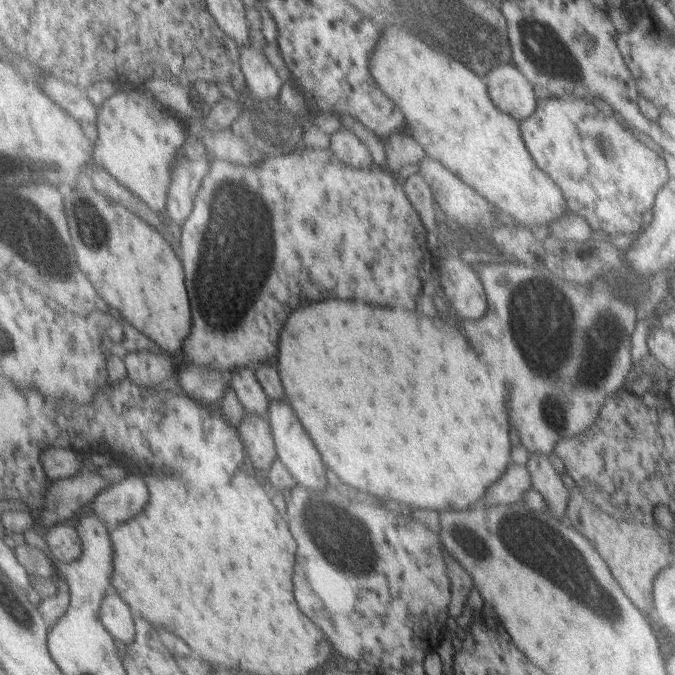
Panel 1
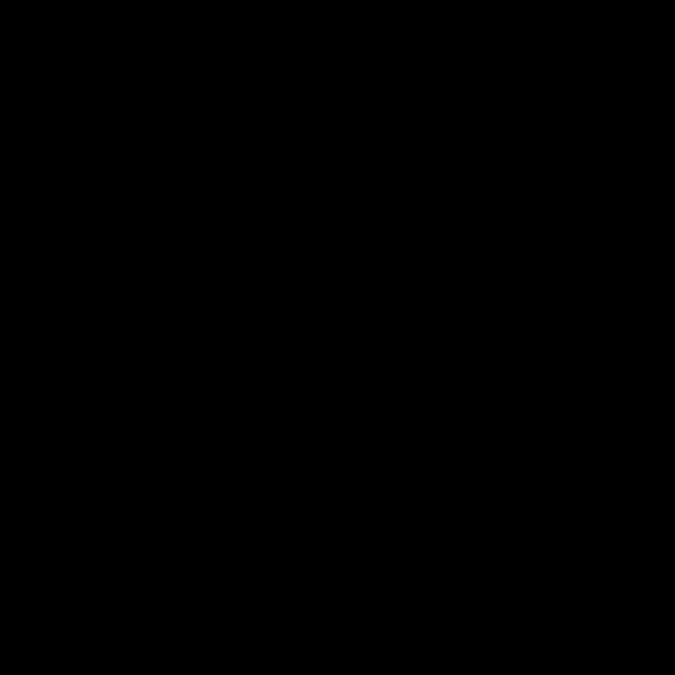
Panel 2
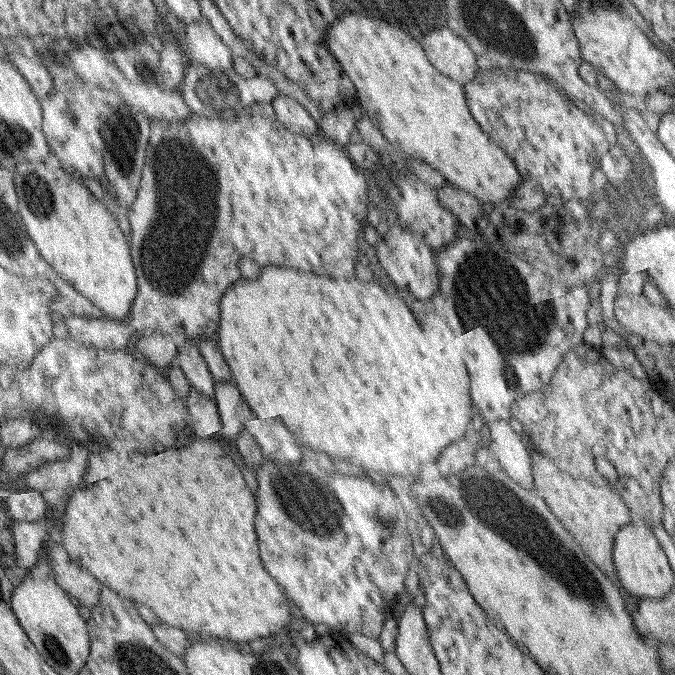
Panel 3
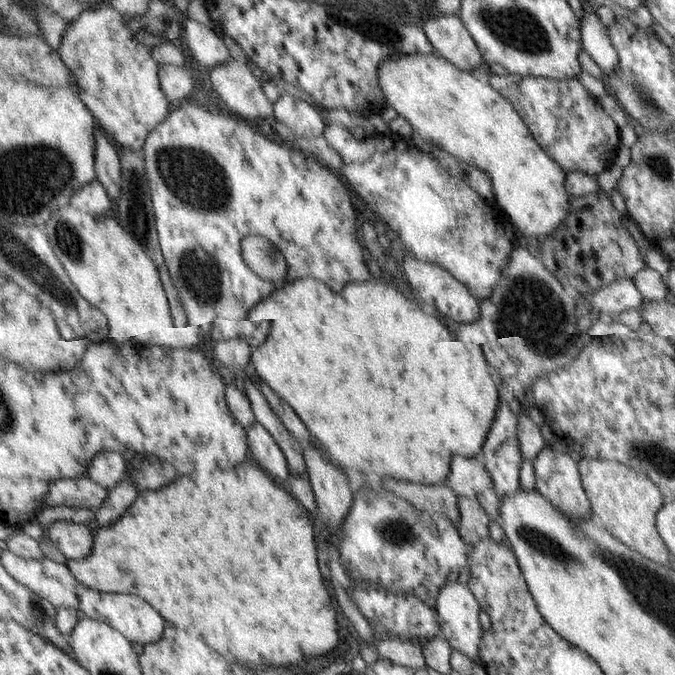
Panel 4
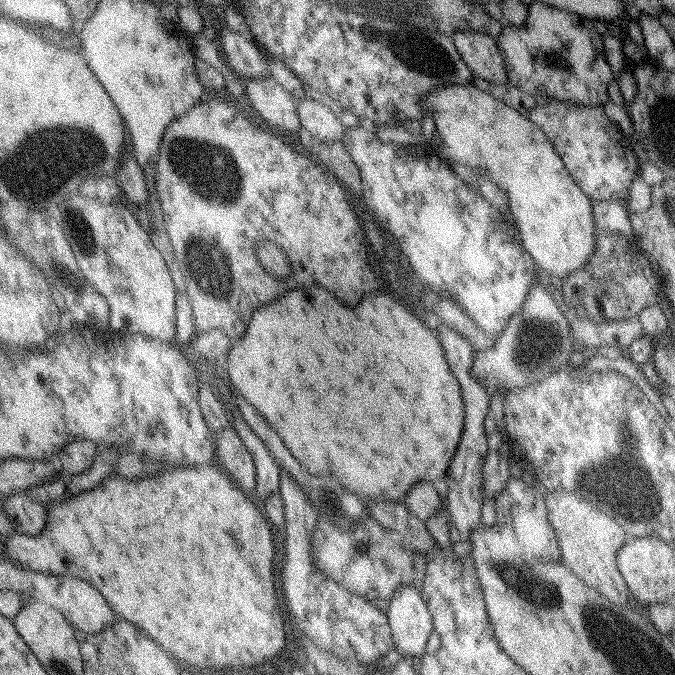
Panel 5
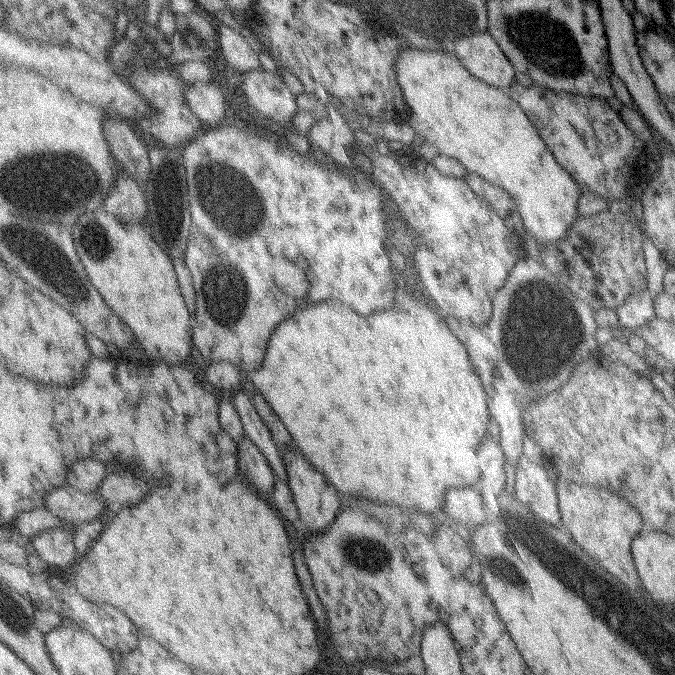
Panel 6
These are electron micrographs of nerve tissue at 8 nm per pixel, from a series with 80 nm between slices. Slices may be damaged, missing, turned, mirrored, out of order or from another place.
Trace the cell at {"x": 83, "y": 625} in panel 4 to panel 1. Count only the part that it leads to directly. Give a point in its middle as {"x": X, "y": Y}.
{"x": 84, "y": 649}

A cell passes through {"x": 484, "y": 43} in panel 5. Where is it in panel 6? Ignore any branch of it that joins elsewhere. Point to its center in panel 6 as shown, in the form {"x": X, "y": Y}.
{"x": 479, "y": 52}

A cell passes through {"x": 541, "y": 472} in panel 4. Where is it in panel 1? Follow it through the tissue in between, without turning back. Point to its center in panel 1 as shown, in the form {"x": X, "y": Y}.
{"x": 545, "y": 479}

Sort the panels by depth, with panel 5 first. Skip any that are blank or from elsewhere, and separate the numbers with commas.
5, 4, 6, 3, 1

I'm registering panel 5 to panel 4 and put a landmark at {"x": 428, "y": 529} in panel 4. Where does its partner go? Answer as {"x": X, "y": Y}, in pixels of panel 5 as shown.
{"x": 392, "y": 548}

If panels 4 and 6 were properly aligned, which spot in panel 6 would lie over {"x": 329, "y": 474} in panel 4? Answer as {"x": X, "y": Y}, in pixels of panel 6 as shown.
{"x": 311, "y": 495}

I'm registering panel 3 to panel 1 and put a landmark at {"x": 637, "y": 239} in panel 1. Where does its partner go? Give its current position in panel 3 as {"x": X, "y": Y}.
{"x": 584, "y": 211}

